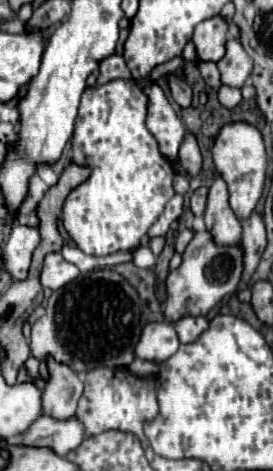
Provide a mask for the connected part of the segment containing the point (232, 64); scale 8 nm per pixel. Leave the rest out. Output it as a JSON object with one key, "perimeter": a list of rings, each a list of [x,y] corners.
{"perimeter":[[[228,40],[226,56],[218,62],[218,70],[222,74],[222,84],[242,88],[244,80],[252,72],[252,58],[246,54],[238,40]]]}

